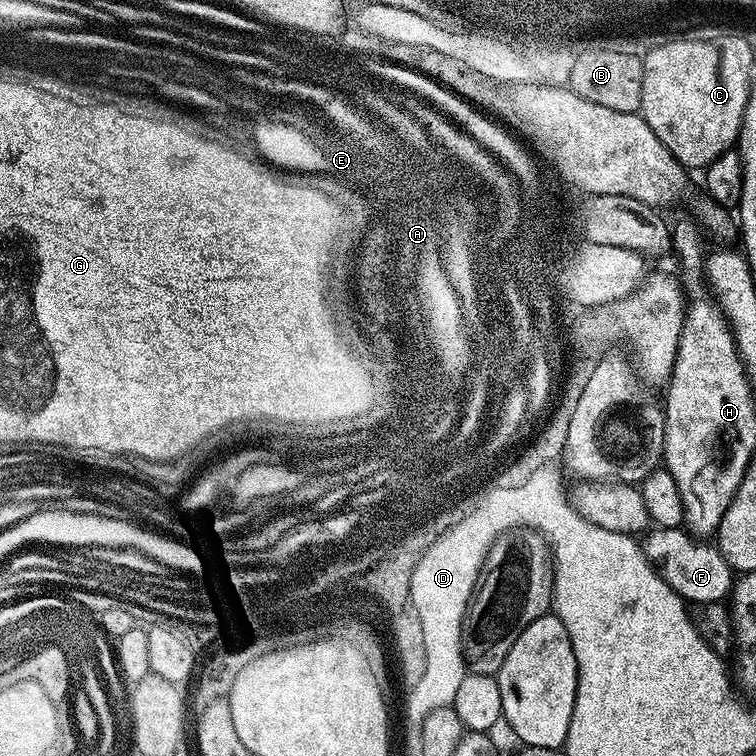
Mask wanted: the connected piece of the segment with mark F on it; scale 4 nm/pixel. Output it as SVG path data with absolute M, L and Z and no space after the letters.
M656 528L647 533L646 542L643 543L643 549L646 557L655 567L660 568L660 573L670 587L675 590L679 596L690 604L705 605L709 603L719 603L723 601L733 590L735 585L734 570L726 562L724 555L719 548L709 541L700 539L685 529L679 528Z

